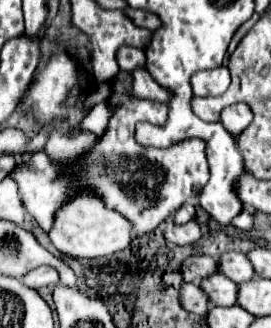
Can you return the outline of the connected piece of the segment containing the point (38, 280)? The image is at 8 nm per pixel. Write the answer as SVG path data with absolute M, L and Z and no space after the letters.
M37 267L23 277L23 283L33 289L39 289L43 285L55 285L57 281L59 281L59 273L53 267Z

